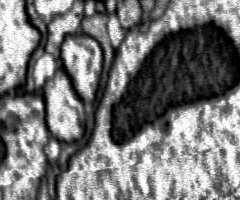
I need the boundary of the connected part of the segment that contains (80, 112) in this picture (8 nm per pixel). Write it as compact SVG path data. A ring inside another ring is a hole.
M58 69L44 85L46 121L50 133L58 141L78 141L84 135L84 103L64 69Z

